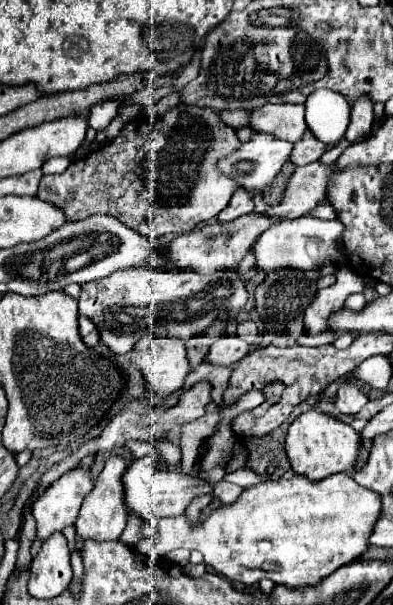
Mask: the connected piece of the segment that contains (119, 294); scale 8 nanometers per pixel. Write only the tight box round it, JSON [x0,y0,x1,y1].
[78,267,246,355]

